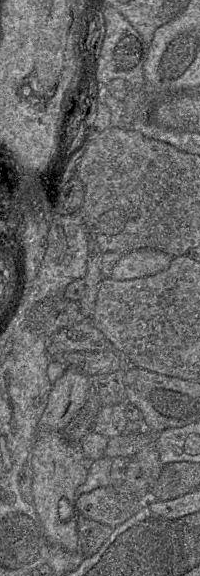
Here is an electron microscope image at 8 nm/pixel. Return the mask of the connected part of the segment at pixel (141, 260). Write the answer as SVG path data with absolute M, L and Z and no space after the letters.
M140 248L123 254L109 277L115 281L125 281L151 276L166 270L173 258L157 249Z

